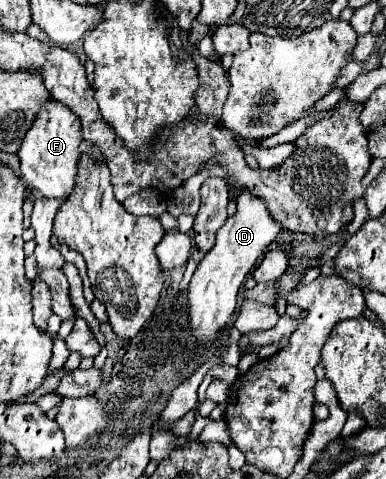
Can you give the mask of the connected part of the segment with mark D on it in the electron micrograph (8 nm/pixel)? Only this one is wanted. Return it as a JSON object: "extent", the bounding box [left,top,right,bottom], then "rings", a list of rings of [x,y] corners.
{"extent":[188,189,282,347],"rings":[[[244,189],[236,197],[236,207],[238,207],[236,213],[230,215],[226,223],[218,229],[214,247],[198,263],[192,281],[188,285],[188,309],[190,309],[194,339],[198,345],[204,347],[210,345],[220,333],[220,329],[226,327],[226,323],[234,313],[240,285],[244,283],[246,275],[252,271],[264,249],[282,231],[282,225],[270,215],[266,203],[248,189]]]}

